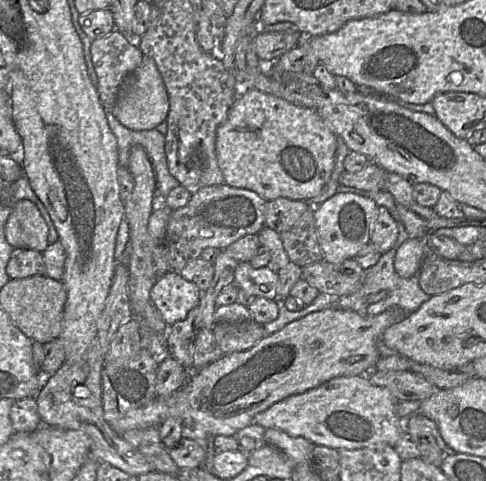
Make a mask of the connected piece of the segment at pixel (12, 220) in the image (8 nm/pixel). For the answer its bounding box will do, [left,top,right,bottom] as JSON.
[4,199,49,252]

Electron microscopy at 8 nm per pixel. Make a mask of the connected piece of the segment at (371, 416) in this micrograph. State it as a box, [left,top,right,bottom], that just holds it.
[253,375,406,450]

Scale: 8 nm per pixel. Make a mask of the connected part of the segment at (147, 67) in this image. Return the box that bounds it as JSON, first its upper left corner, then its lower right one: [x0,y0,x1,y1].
[111,57,169,130]

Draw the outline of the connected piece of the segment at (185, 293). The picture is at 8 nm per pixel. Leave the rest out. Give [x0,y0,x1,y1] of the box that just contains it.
[150,271,201,326]

